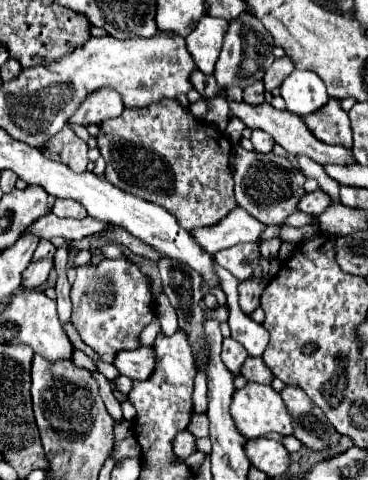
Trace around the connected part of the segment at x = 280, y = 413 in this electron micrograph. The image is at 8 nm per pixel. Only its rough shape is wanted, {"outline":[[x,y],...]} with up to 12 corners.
{"outline":[[271,385],[233,393],[231,417],[245,437],[293,435],[291,415]]}

